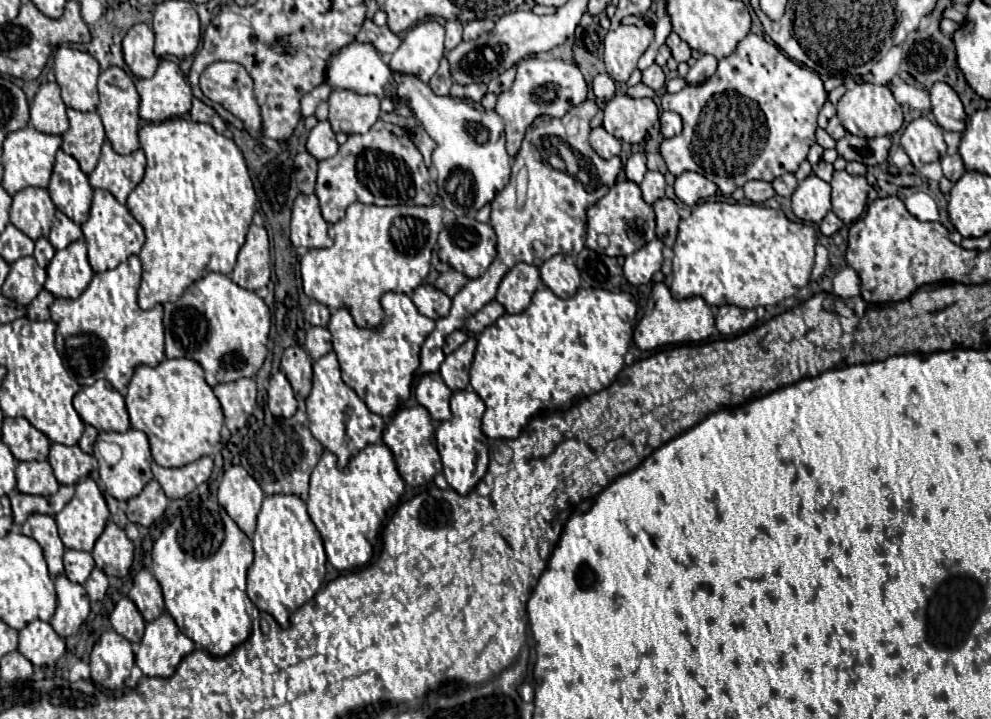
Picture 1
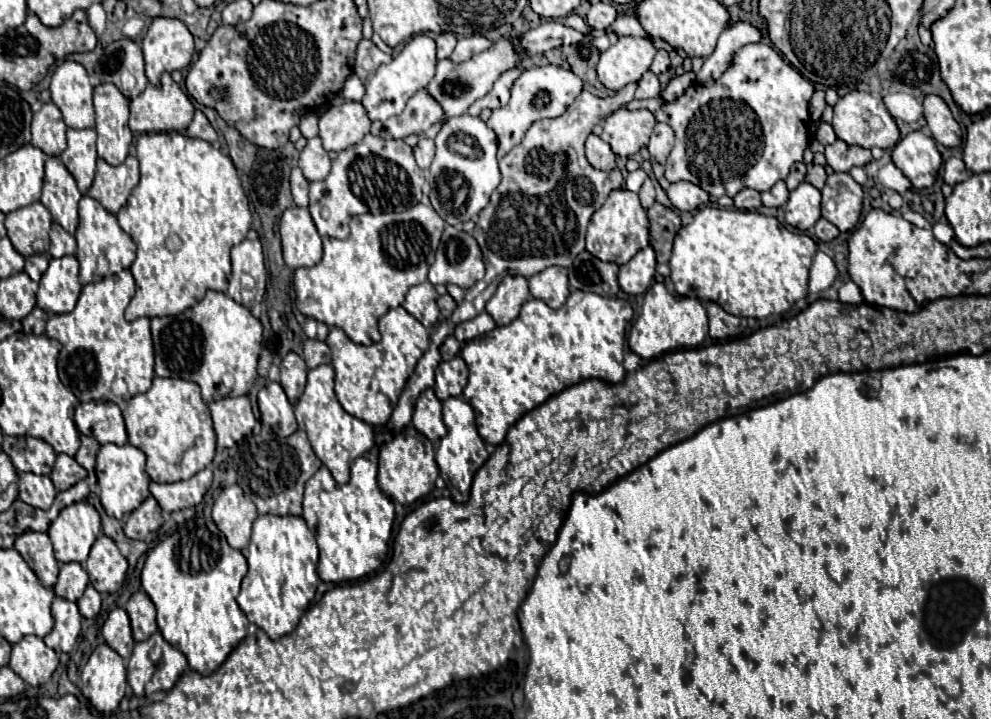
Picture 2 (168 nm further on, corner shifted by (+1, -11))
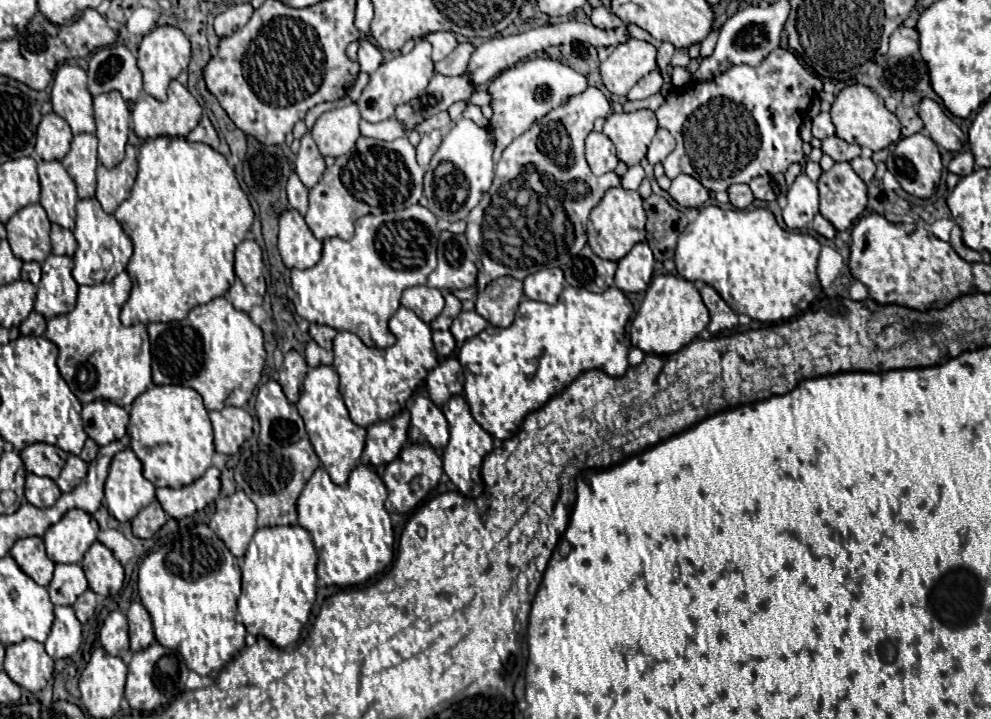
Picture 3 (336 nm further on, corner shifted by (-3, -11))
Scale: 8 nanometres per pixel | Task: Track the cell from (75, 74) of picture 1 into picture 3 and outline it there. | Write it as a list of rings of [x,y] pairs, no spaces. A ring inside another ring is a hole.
[[[64,63],[54,75],[54,85],[50,93],[52,109],[78,133],[94,133],[94,113],[92,95],[86,87],[86,71],[74,63]]]

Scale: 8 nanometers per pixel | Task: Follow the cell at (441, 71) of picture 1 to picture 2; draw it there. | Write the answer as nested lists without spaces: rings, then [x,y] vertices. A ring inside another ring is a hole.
[[[418,91],[406,105],[406,109],[386,121],[374,121],[372,133],[380,135],[384,139],[404,139],[406,135],[422,133],[430,125],[438,123],[444,117],[444,109],[428,91]]]

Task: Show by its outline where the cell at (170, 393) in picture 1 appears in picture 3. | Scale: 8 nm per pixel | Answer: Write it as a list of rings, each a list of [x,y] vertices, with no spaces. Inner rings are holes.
[[[152,385],[130,411],[130,449],[142,463],[142,475],[156,487],[180,489],[194,483],[212,465],[212,425],[202,397],[182,385]]]

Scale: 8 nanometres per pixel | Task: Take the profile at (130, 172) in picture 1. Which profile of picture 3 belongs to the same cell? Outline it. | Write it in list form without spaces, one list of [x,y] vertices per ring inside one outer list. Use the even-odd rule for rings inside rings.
[[[128,145],[126,157],[114,169],[106,169],[104,165],[98,165],[96,177],[98,177],[96,199],[100,201],[106,213],[114,213],[116,207],[124,199],[128,199],[130,189],[136,181],[136,149]]]

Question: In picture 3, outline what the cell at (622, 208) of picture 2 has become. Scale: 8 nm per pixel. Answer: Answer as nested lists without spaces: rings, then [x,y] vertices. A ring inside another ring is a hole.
[[[612,187],[606,191],[604,199],[590,211],[588,245],[598,257],[620,261],[636,243],[646,241],[644,223],[646,223],[646,215],[644,215],[644,207],[638,191]]]

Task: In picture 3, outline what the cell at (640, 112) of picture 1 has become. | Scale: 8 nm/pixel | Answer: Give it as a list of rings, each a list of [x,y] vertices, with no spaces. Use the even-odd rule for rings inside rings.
[[[640,109],[634,113],[610,113],[606,117],[604,135],[614,143],[618,159],[630,167],[646,157],[648,143],[656,129],[656,115],[648,109]]]

